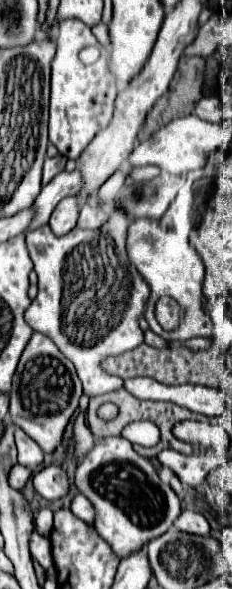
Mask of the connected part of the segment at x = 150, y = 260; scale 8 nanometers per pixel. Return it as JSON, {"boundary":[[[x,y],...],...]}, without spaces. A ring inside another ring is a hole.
{"boundary":[[[136,219],[130,223],[128,233],[126,233],[126,249],[128,249],[128,257],[132,265],[138,269],[138,273],[150,287],[150,297],[144,309],[144,319],[148,321],[150,329],[166,341],[188,339],[188,337],[212,337],[212,331],[214,331],[212,319],[204,313],[202,303],[200,303],[204,265],[198,259],[194,247],[188,243],[188,239],[178,237],[176,231],[172,229],[168,231],[162,229],[156,219]],[[164,295],[172,297],[182,309],[180,325],[174,331],[164,331],[154,317],[154,303]]]}

